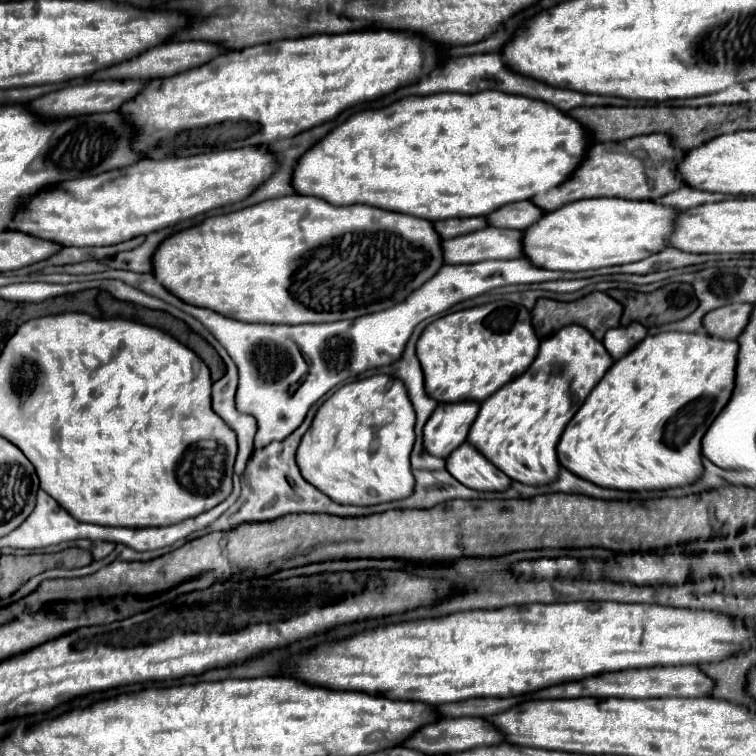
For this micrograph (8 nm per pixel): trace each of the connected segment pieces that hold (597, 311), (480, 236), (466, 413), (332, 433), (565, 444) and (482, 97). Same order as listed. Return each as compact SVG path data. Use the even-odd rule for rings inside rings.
M598 291L586 295L578 301L572 301L572 303L562 303L562 301L554 301L554 299L538 299L536 307L532 309L532 325L540 339L550 337L560 327L576 323L576 325L582 325L584 329L588 329L598 341L602 341L602 337L608 329L620 325L620 317L622 317L622 305L618 301L614 301L610 295L598 293Z
M484 227L464 237L452 237L442 243L446 265L476 263L486 259L522 257L522 231Z
M462 401L462 403L440 403L430 419L424 425L422 431L422 445L424 451L446 459L452 449L462 445L466 441L468 429L472 421L478 415L480 405L472 401Z
M374 375L348 383L318 409L296 449L296 465L308 483L342 505L368 507L406 499L414 491L410 469L414 423L416 413L400 379Z
M708 333L648 335L632 353L614 361L584 405L568 421L556 445L558 463L580 479L598 487L620 491L654 491L684 487L702 477L700 439L710 421L728 403L734 389L738 343L710 337Z
M500 91L492 93L474 93L474 95L464 95L464 93L434 93L434 95L412 95L404 97L400 101L390 103L388 107L382 109L366 109L350 115L344 123L334 127L328 135L324 135L318 143L314 143L296 163L292 171L292 187L300 195L312 195L320 197L332 205L370 205L370 207L382 207L386 211L398 211L406 215L414 215L426 221L436 221L436 219L448 219L448 217L484 217L502 205L514 203L514 201L524 201L534 195L540 195L548 191L550 187L556 187L564 183L576 169L576 165L584 159L586 147L590 141L584 141L584 133L580 133L580 127L572 117L566 113L560 113L558 109L552 109L552 105L540 105L540 101L532 101L530 97L516 97L516 95L506 95Z

